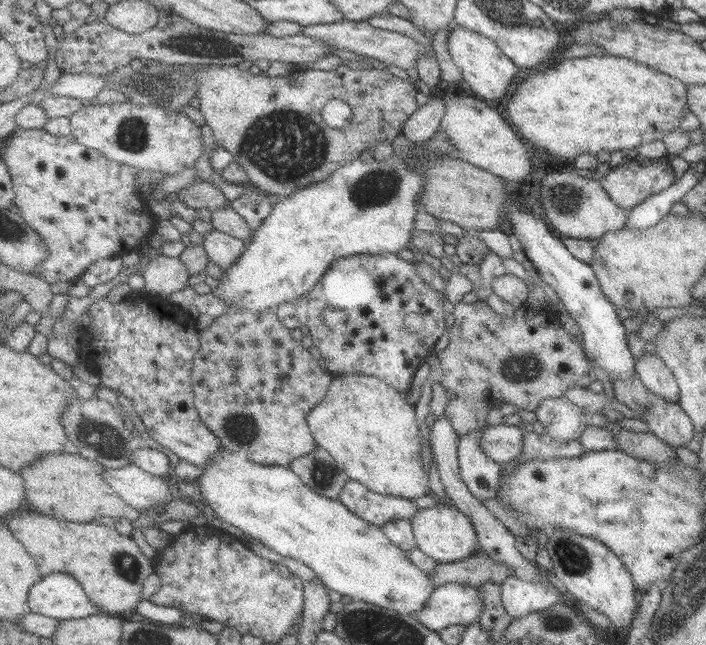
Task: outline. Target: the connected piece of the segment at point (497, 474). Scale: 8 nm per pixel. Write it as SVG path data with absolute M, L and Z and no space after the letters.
M489 427L478 428L470 434L466 434L461 439L459 447L460 456L460 471L463 480L467 483L469 491L478 498L479 501L495 500L499 495L499 490L502 488L502 471L503 465L495 462L482 448L480 440L482 439L483 431Z

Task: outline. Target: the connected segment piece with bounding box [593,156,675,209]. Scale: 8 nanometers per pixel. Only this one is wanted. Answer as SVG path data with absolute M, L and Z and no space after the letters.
M669 157L649 160L647 165L629 162L625 165L609 168L605 177L593 179L599 181L602 188L619 208L632 209L648 196L657 194L675 182Z

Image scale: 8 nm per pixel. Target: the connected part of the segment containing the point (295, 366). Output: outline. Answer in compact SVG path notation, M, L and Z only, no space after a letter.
M245 307L229 308L226 313L217 317L213 322L203 330L202 347L199 349L194 358L194 372L192 372L194 380L195 402L203 422L222 440L225 449L233 452L246 452L252 461L264 465L279 465L289 467L290 464L300 456L313 452L319 444L316 442L314 433L310 429L309 414L310 412L327 396L327 391L334 379L334 373L327 368L321 368L319 359L311 354L309 348L305 348L300 340L295 340L291 336L291 329L283 324L278 317L277 309L262 310L261 312L251 312Z

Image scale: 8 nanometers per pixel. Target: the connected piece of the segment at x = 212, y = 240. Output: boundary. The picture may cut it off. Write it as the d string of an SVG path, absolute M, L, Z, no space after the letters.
M215 229L205 236L204 247L210 256L210 260L227 270L247 248L247 242L240 238Z

